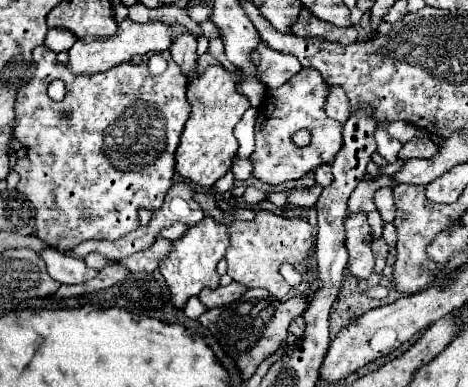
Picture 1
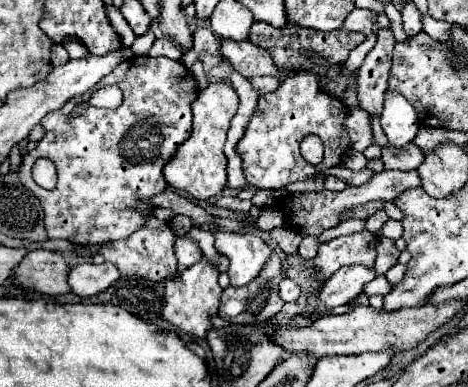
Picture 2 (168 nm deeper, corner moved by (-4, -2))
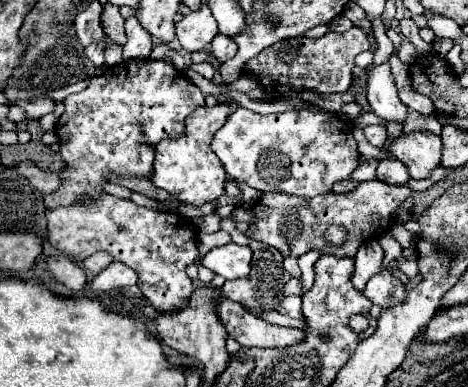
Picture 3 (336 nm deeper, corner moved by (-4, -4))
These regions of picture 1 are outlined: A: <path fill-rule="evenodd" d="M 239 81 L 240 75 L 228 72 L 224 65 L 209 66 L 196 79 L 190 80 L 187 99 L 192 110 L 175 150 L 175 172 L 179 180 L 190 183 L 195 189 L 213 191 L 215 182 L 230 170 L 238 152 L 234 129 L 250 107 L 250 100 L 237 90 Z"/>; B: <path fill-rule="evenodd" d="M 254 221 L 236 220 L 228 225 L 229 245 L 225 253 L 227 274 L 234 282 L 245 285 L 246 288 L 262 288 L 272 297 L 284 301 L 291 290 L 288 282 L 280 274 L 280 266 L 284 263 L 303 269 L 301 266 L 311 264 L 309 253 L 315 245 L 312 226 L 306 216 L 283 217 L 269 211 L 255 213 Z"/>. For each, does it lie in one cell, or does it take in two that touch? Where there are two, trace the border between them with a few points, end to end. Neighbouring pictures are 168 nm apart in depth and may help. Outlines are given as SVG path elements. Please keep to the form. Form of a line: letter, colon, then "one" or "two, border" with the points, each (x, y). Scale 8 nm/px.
A: one
B: one

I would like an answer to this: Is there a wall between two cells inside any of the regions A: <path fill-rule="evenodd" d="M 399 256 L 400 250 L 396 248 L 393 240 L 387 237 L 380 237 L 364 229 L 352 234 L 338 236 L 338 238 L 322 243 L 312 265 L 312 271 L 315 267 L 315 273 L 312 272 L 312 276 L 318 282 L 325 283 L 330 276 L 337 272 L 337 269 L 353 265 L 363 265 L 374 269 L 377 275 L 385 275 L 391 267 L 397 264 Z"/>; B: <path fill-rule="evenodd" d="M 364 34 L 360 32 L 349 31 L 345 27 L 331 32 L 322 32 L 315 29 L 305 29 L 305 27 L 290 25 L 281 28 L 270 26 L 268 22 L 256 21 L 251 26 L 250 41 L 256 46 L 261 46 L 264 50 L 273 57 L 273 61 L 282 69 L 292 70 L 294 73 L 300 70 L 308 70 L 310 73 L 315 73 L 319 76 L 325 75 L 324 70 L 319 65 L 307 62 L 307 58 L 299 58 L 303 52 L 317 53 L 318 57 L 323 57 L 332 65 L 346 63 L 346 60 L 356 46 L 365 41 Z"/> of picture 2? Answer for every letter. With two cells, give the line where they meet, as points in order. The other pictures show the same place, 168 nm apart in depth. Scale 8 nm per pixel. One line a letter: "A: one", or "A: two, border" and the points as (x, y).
A: two, border (379, 236), (375, 246), (374, 268)
B: one

